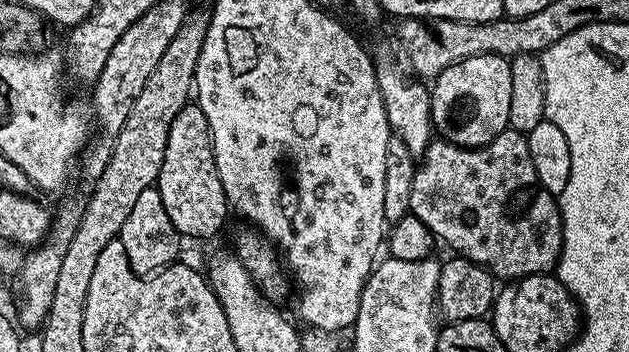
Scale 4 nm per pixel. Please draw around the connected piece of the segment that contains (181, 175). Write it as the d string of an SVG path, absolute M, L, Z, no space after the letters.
M188 101L173 117L173 125L169 129L169 142L165 144L165 161L161 161L157 186L161 193L161 201L165 204L165 213L169 213L169 221L179 230L180 236L191 239L211 239L227 223L229 204L227 194L221 185L221 177L217 173L215 150L211 140L209 121L205 113L199 108L198 102Z

